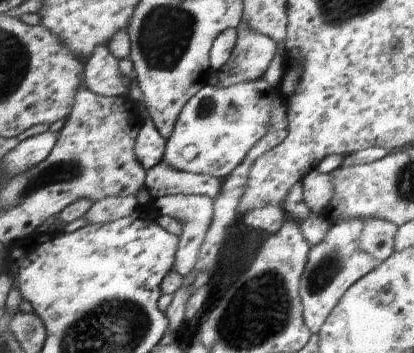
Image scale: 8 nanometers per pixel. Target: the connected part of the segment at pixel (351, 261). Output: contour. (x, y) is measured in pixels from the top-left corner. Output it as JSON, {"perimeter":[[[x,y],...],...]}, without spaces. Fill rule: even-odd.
{"perimeter":[[[328,218],[330,228],[327,237],[315,247],[310,248],[307,265],[304,269],[300,281],[300,298],[302,301],[302,316],[309,328],[311,335],[317,335],[341,296],[354,284],[357,280],[375,271],[385,260],[388,260],[394,254],[394,237],[398,230],[392,223],[380,219],[350,219],[341,220],[337,223],[331,223]]]}

